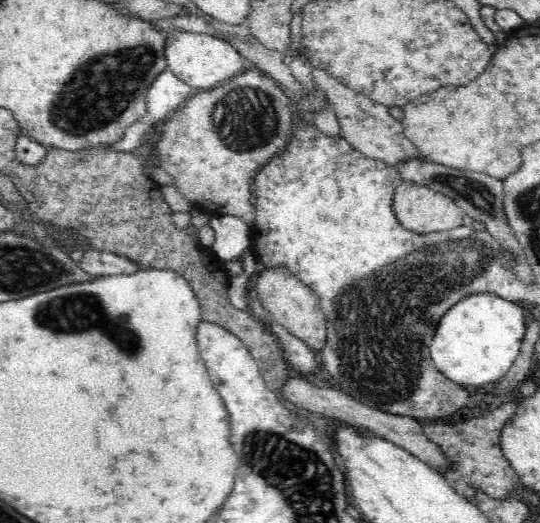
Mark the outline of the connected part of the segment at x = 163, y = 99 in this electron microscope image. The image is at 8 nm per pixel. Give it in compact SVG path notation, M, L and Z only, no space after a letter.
M168 68L161 72L151 84L147 93L147 111L125 131L124 138L111 145L115 151L134 151L141 147L141 136L148 133L159 121L166 120L195 92L196 90L181 81Z

